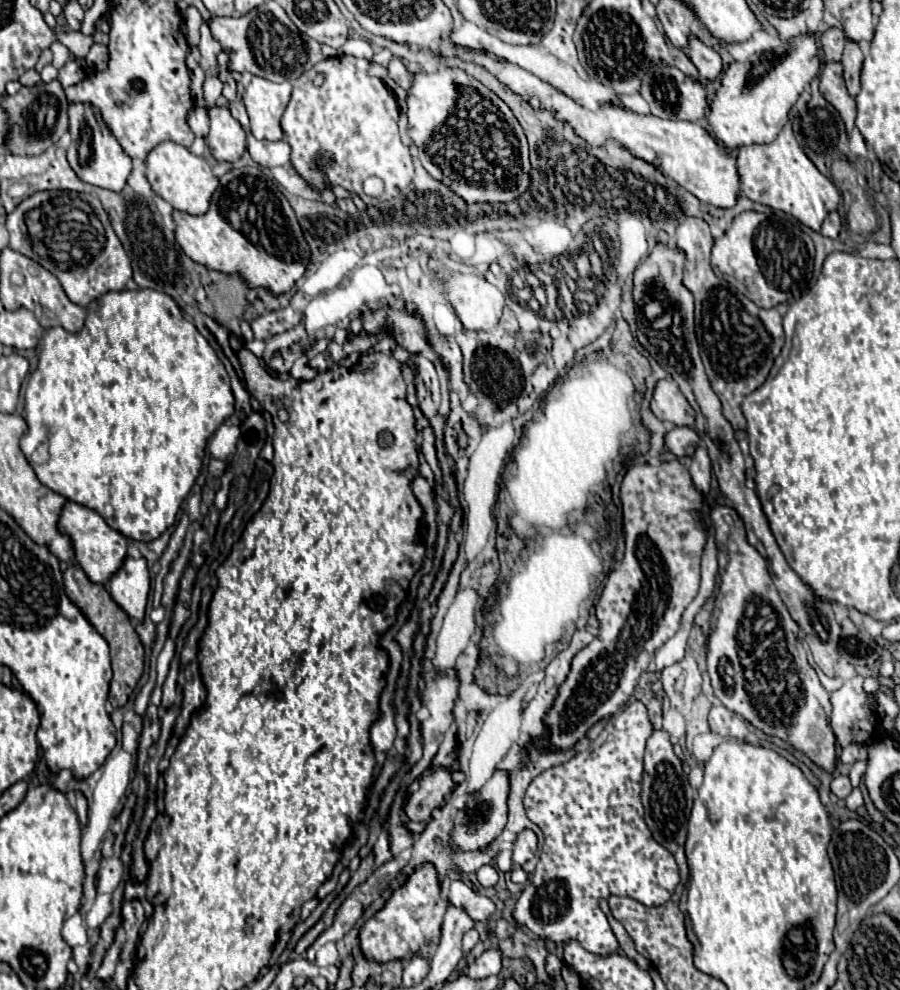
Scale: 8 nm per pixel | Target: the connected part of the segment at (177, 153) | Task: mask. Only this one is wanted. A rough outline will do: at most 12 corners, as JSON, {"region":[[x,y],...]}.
{"region":[[162,142],[148,182],[176,210],[206,214],[218,178],[200,156]]}

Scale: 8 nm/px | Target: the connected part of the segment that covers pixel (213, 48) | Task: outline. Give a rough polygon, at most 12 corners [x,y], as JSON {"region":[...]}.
{"region":[[204,22],[200,28],[200,54],[206,74],[216,76],[216,54],[220,44],[210,36]]}

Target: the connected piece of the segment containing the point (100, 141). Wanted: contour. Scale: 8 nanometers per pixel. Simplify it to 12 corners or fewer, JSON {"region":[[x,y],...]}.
{"region":[[70,104],[70,166],[120,192],[130,156],[98,110]]}

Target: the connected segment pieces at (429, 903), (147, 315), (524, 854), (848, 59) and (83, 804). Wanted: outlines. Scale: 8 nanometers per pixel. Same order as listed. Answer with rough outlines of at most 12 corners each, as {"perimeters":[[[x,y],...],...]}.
{"perimeters":[[[420,864],[358,932],[376,964],[440,942],[448,900]],[[152,288],[50,328],[20,448],[150,542],[234,412]],[[524,830],[514,842],[512,862],[524,864],[536,854],[536,834]],[[846,40],[842,64],[846,88],[852,96],[860,92],[862,50]],[[75,791],[75,810],[81,826],[88,821],[88,803]]]}

